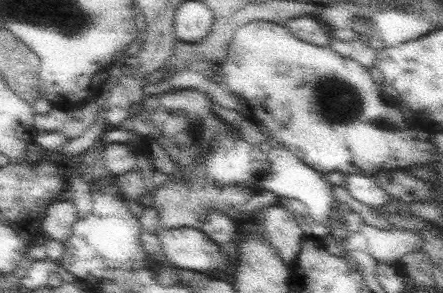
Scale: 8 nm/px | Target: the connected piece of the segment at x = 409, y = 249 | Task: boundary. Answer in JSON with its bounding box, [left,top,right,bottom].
[353,224,423,266]

